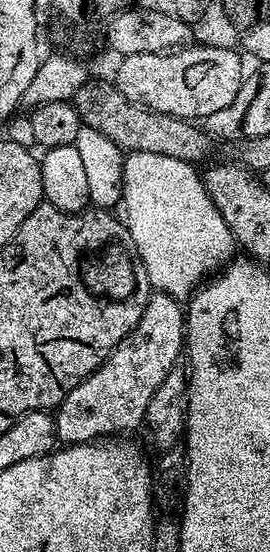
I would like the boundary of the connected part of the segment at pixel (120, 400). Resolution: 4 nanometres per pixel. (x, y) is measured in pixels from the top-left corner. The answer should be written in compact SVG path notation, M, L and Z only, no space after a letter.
M151 292L148 303L144 307L144 315L140 315L140 323L129 335L108 355L108 359L88 379L84 379L59 403L54 422L58 428L58 441L66 445L85 445L99 439L114 439L119 435L130 435L134 428L141 426L146 420L148 403L152 395L156 395L156 387L164 383L164 379L179 364L184 353L186 339L186 319L180 301L167 293Z

